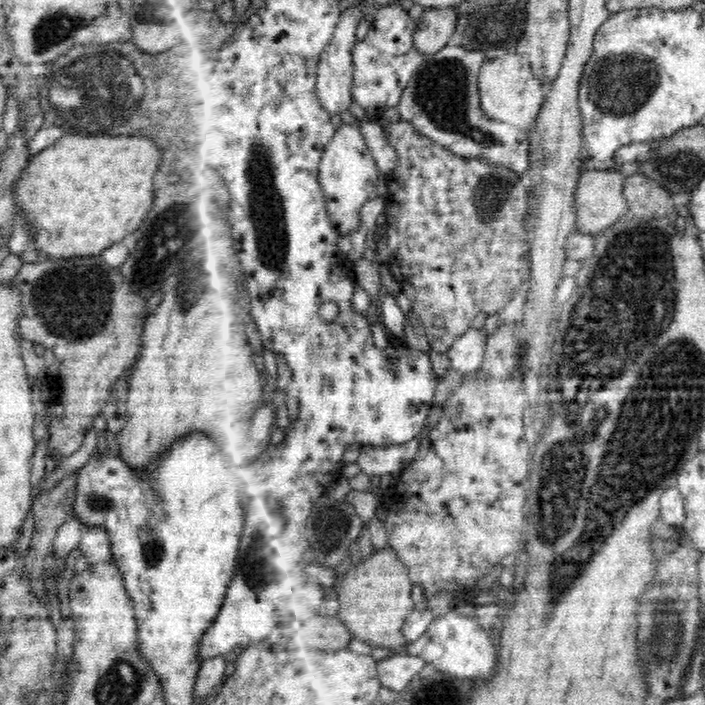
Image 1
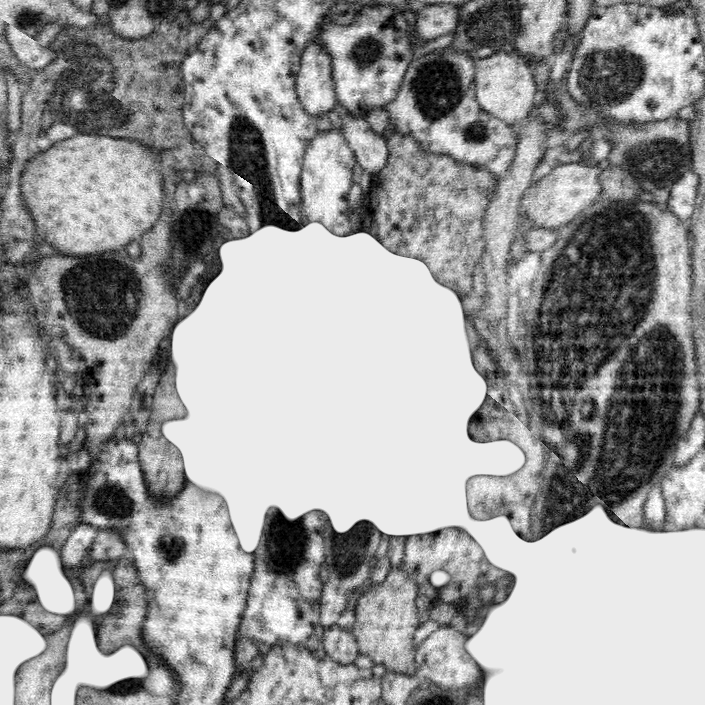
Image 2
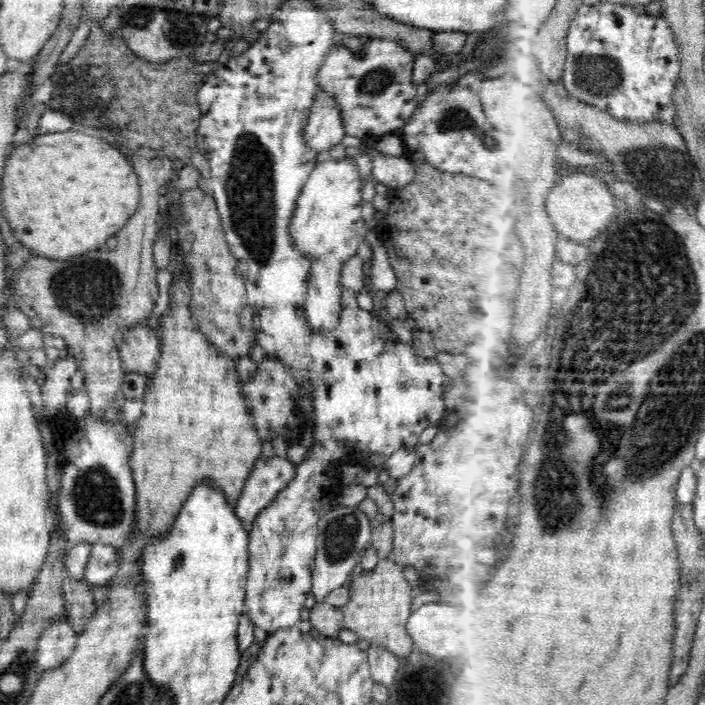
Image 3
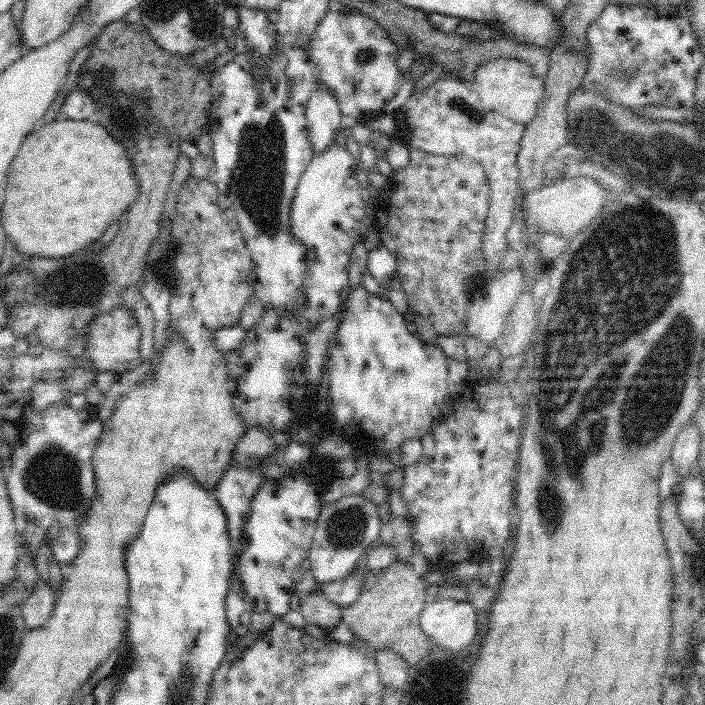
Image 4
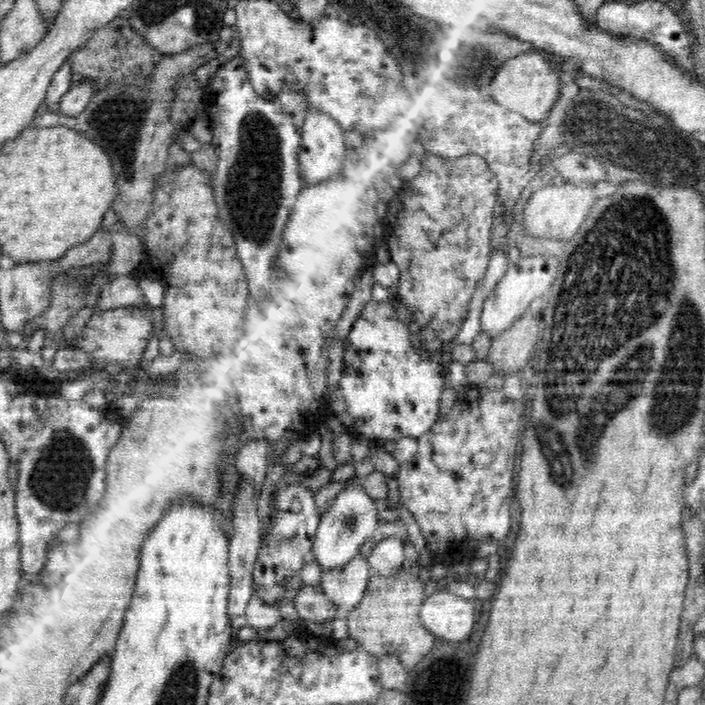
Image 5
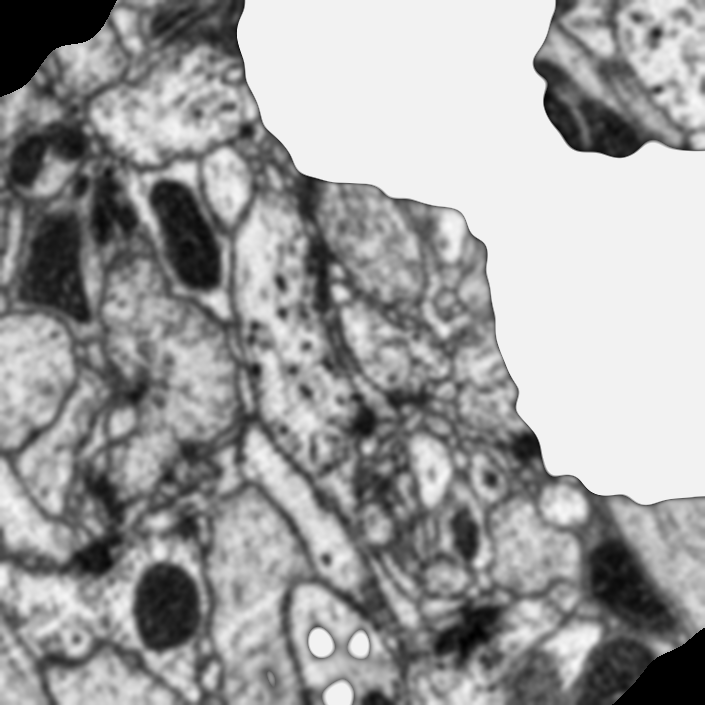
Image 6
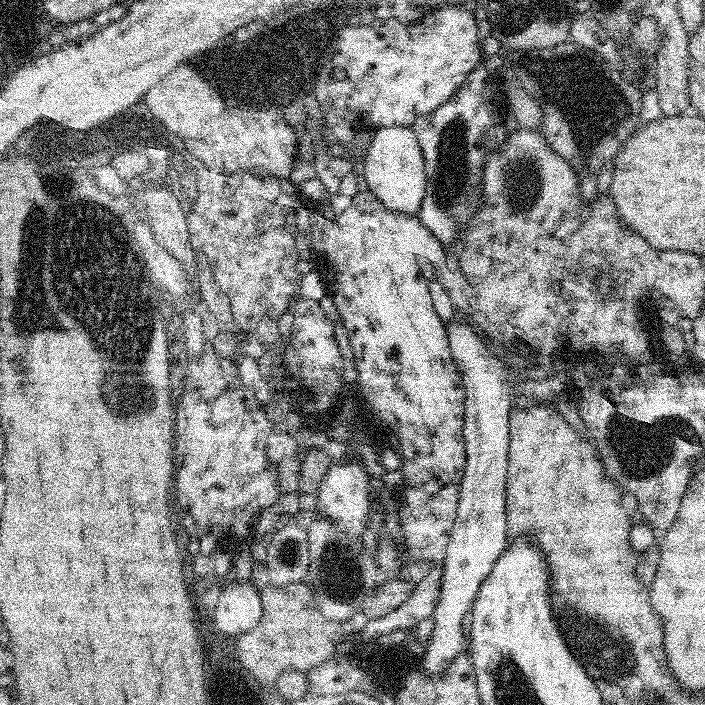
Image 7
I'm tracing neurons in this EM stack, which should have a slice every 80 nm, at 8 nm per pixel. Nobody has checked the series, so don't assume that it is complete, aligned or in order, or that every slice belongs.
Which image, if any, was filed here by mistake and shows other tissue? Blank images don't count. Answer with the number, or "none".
none

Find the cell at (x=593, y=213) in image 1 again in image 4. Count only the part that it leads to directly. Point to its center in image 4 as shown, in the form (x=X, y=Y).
(x=559, y=210)

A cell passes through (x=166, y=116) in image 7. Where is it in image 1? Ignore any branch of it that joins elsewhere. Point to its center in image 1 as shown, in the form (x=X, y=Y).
(x=509, y=91)

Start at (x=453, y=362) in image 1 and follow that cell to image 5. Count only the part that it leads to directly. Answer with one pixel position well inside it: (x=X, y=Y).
(x=531, y=278)

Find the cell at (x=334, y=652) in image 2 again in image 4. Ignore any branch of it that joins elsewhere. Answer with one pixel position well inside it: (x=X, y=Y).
(x=319, y=611)

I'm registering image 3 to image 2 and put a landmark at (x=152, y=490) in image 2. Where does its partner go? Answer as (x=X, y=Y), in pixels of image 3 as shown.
(x=149, y=493)

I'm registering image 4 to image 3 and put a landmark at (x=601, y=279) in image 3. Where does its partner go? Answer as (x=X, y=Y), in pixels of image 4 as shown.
(x=588, y=272)

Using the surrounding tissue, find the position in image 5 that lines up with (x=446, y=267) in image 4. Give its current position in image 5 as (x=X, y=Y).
(x=455, y=278)

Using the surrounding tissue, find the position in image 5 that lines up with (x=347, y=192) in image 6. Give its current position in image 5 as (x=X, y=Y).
(x=437, y=216)

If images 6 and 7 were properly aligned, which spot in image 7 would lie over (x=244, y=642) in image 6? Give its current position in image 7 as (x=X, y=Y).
(x=592, y=536)

